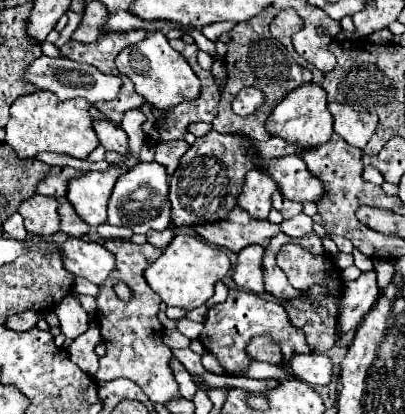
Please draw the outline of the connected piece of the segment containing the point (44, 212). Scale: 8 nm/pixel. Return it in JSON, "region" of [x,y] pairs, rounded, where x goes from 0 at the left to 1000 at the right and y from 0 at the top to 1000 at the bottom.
{"region":[[[77,473],[72,483],[47,498],[47,517],[62,531],[62,551],[77,570],[101,570],[121,575],[136,560],[146,560],[146,483],[126,473]]]}

